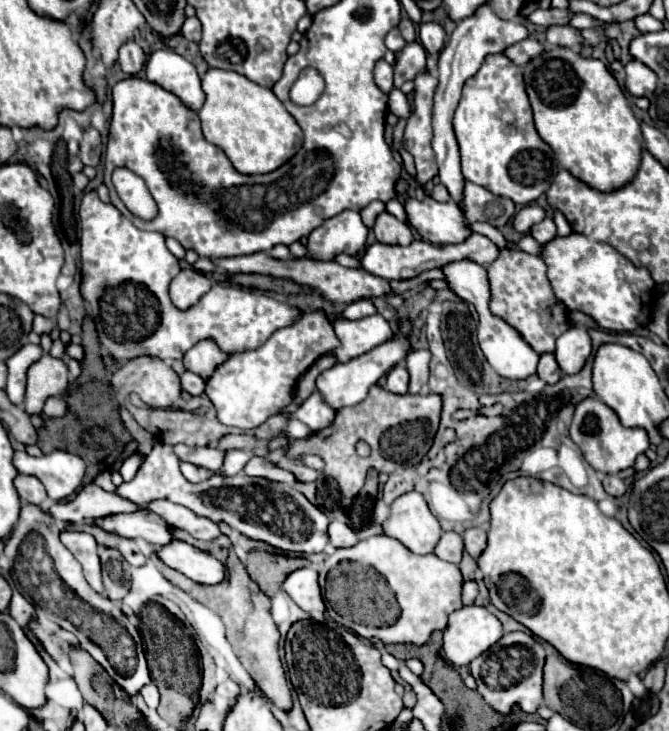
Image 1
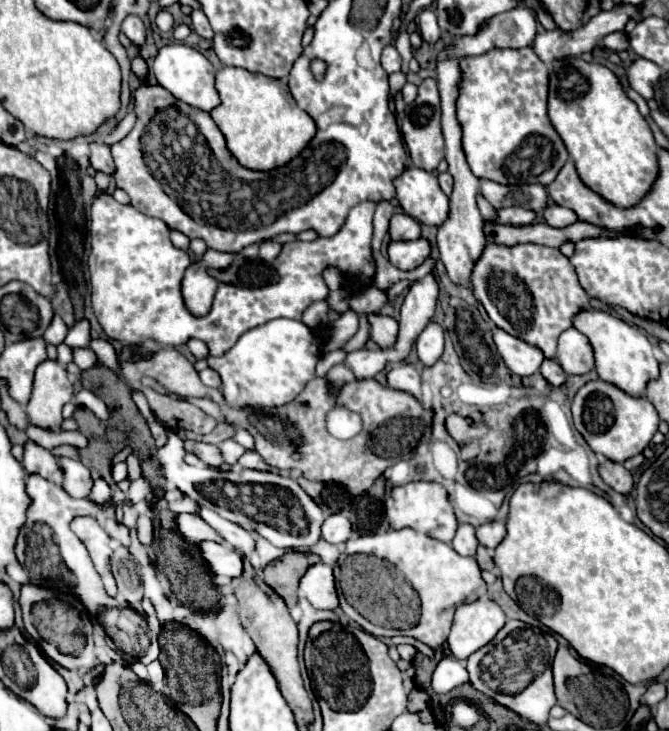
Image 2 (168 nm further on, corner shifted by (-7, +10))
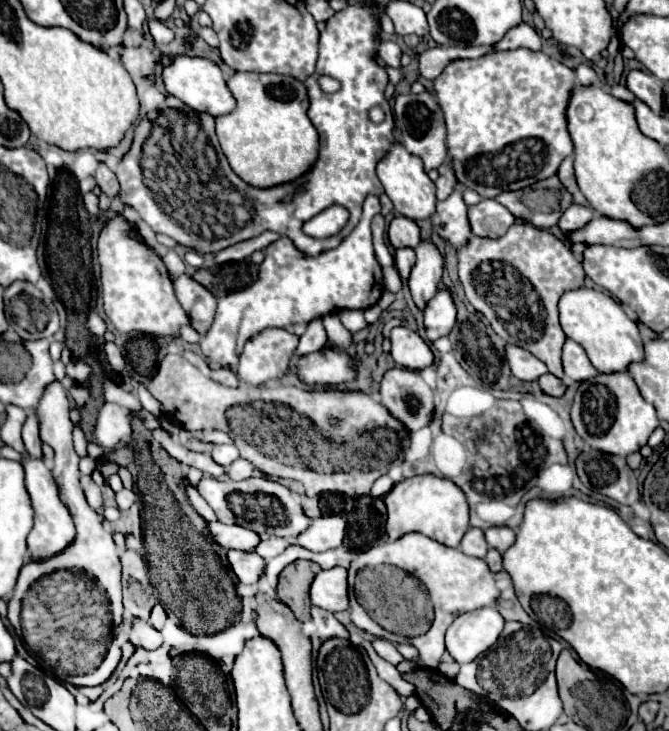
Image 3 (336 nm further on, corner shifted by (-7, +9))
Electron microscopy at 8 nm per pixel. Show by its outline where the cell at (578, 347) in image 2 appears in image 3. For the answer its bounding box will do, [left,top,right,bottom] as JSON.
[563,339,597,381]

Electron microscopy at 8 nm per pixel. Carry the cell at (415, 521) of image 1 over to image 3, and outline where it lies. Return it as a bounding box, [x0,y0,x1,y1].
[385,475,469,547]

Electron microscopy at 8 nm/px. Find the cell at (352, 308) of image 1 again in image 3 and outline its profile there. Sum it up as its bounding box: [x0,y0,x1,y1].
[337,309,367,335]

